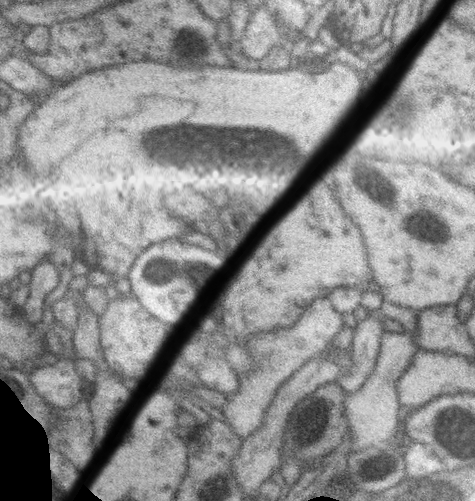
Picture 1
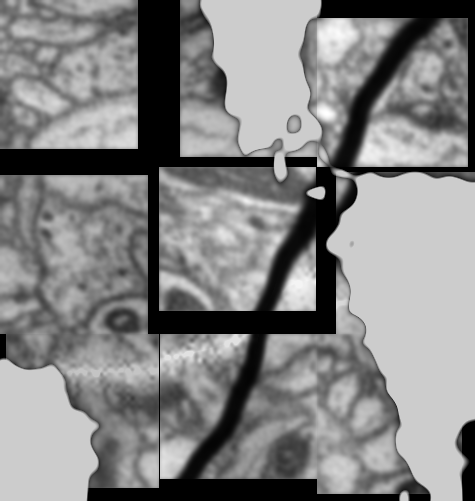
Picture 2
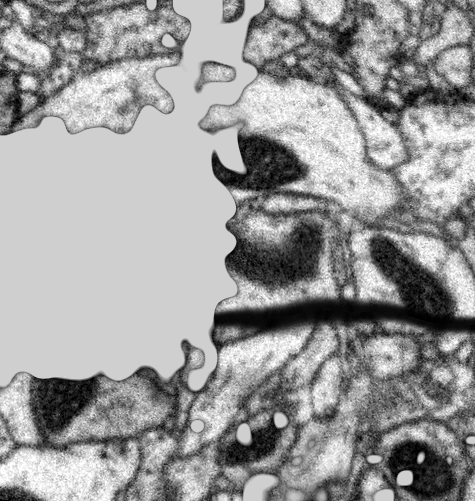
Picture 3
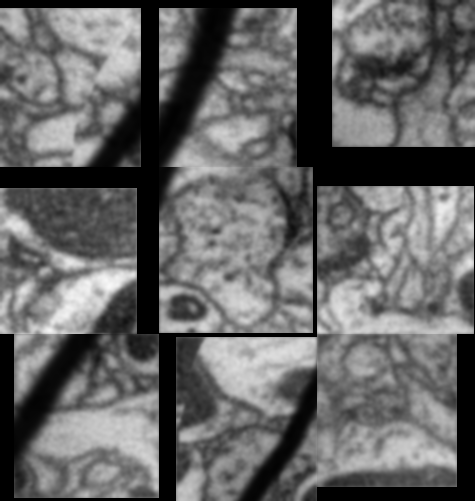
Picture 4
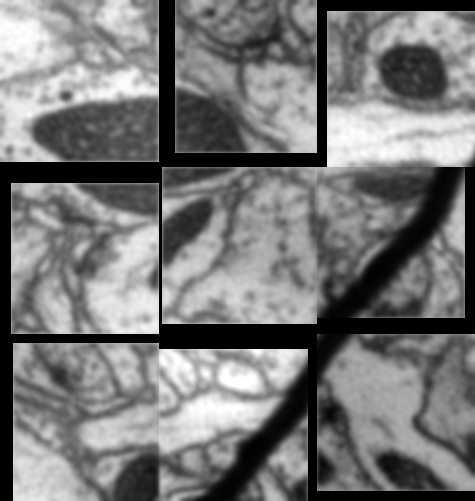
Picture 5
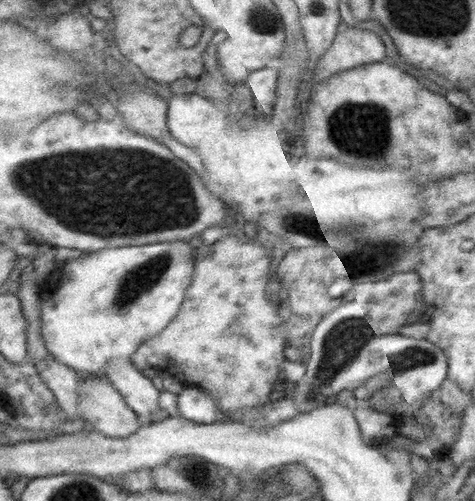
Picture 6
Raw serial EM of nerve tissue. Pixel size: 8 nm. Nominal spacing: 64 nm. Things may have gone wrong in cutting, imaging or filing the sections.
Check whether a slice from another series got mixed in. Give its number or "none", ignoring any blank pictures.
none

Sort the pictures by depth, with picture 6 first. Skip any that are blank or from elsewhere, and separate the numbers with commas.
6, 5, 4, 2, 1, 3

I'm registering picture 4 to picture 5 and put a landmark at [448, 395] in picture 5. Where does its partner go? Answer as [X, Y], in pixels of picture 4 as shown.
[421, 134]

